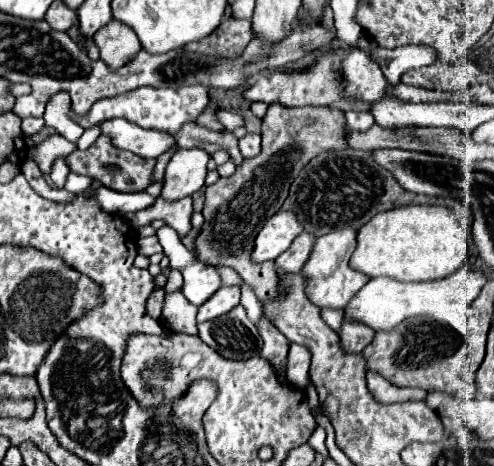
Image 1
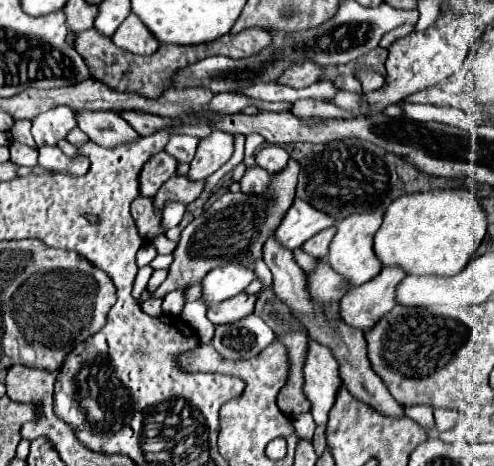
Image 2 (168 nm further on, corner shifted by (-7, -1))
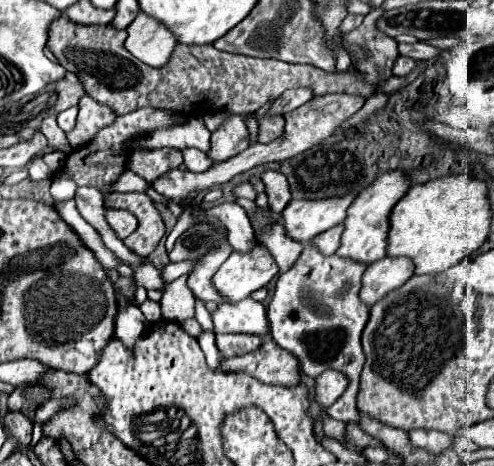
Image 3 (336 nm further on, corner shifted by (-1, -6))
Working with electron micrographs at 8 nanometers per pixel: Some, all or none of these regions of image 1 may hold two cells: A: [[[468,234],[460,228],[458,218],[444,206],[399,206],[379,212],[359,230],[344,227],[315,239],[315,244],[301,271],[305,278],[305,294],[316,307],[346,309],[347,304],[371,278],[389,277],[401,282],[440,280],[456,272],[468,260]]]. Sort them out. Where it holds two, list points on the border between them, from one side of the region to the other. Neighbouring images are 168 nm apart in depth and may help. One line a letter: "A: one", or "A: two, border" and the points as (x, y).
A: two, border (357, 231), (356, 247), (351, 253), (349, 264), (363, 271), (370, 278)

